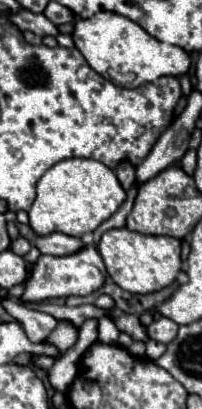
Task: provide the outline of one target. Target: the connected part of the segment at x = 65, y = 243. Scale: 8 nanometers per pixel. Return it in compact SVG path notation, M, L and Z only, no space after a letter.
M50 233L50 235L44 235L44 237L36 237L34 245L40 249L40 253L56 255L56 257L76 253L78 249L84 247L82 239L70 237L70 235L64 235L64 233Z

